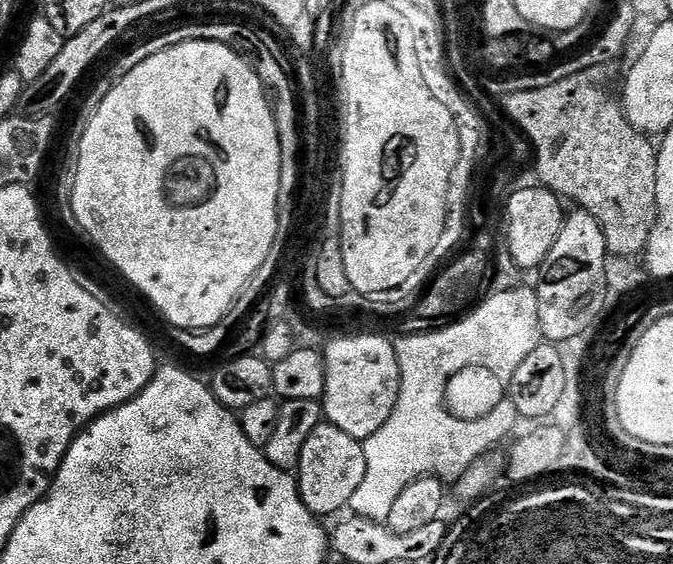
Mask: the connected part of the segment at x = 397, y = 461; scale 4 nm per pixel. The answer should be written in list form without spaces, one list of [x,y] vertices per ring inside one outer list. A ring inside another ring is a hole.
[[[528,286],[506,293],[492,292],[471,312],[447,326],[437,327],[430,332],[404,334],[401,340],[397,339],[400,397],[386,426],[363,441],[366,454],[364,481],[358,490],[354,490],[351,511],[367,520],[386,522],[390,518],[390,506],[394,506],[398,494],[402,494],[406,486],[424,476],[455,482],[472,463],[487,457],[487,452],[499,440],[506,439],[508,431],[516,424],[518,413],[508,393],[514,370],[526,362],[526,354],[533,352],[541,342],[538,298]]]

